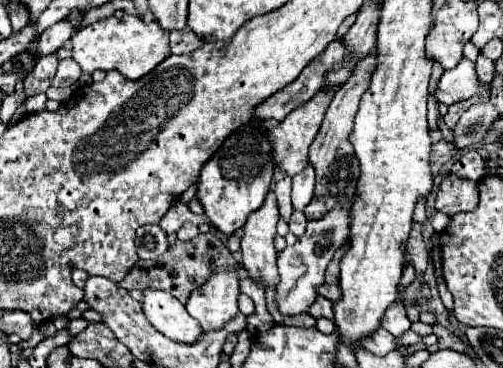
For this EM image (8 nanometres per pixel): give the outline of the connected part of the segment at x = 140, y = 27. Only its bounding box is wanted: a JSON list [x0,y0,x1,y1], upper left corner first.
[71,16,171,80]

